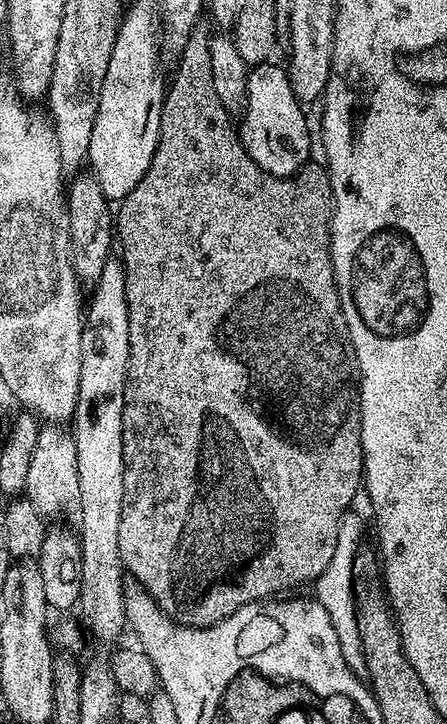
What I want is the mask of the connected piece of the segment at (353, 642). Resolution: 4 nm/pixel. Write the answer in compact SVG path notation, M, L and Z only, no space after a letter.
M355 511L344 513L342 522L338 526L338 546L334 546L334 558L326 570L314 582L314 598L324 607L326 614L330 614L330 623L334 626L334 634L338 634L338 646L342 646L342 658L351 666L353 672L364 672L364 651L362 638L358 634L358 605L356 603L356 571L354 562L356 555L362 550L360 544L364 540L364 524L355 516Z

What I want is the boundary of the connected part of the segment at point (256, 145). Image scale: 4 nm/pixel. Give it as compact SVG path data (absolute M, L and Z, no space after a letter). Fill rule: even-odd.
M272 63L255 65L249 71L238 131L246 154L250 154L266 174L293 177L309 163L314 136L308 133L308 120L304 117L306 108L294 94L287 67L280 65L279 68Z

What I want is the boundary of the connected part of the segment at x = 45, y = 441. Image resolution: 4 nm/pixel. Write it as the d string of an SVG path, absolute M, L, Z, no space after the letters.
M44 426L38 434L38 446L30 458L30 470L26 474L23 495L36 507L41 516L72 516L80 514L80 491L78 490L78 454L71 431L64 426Z

